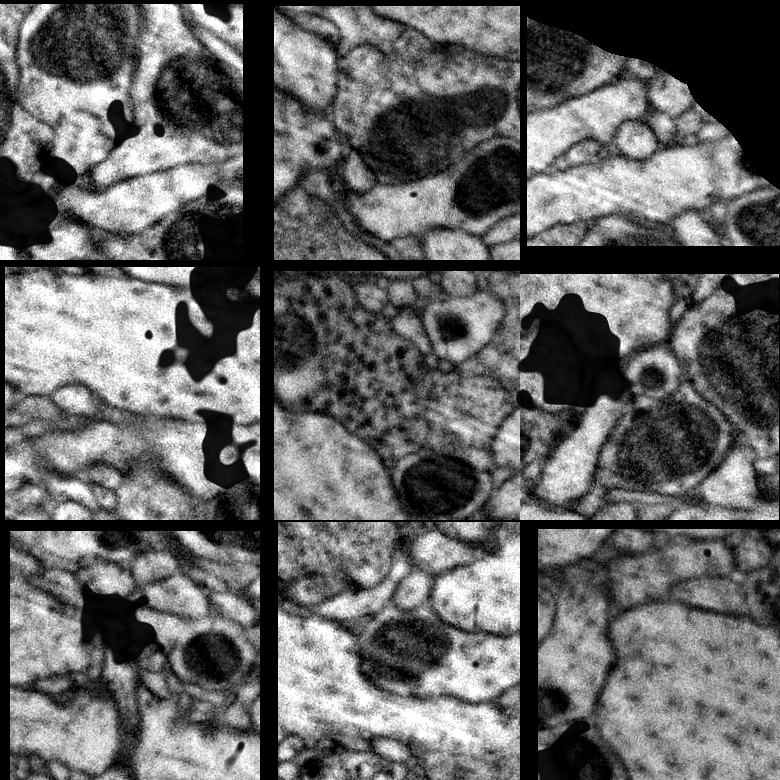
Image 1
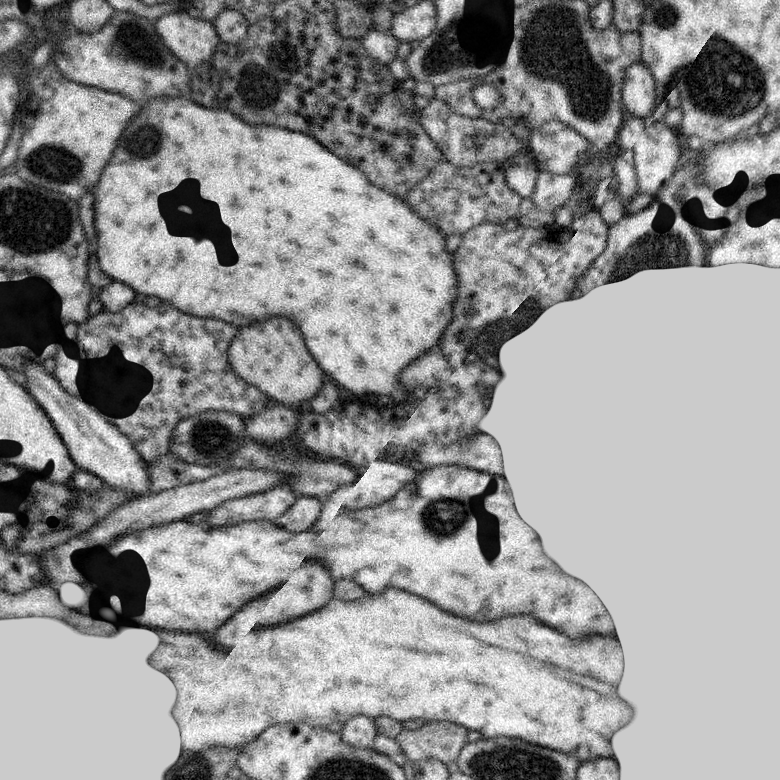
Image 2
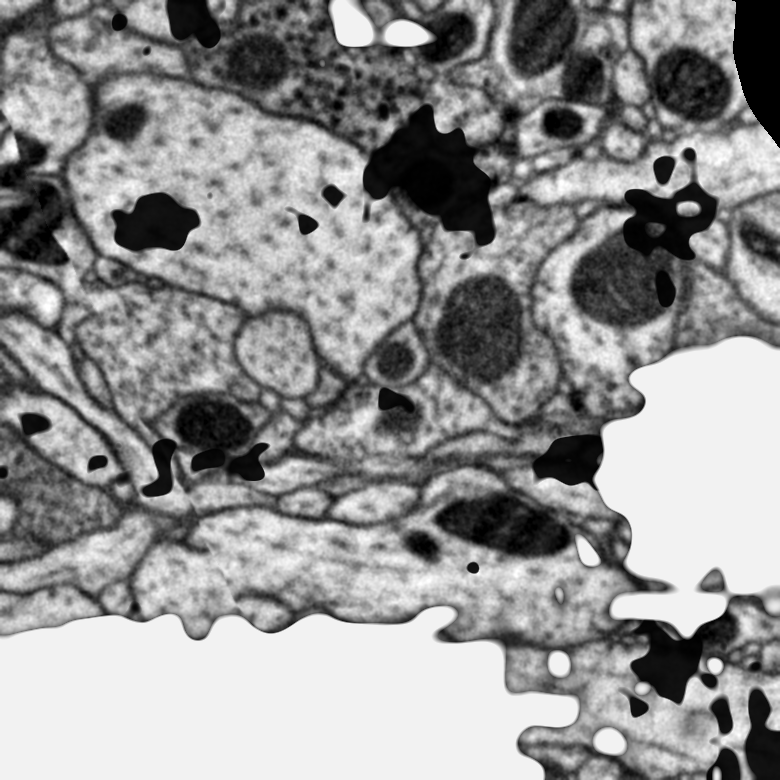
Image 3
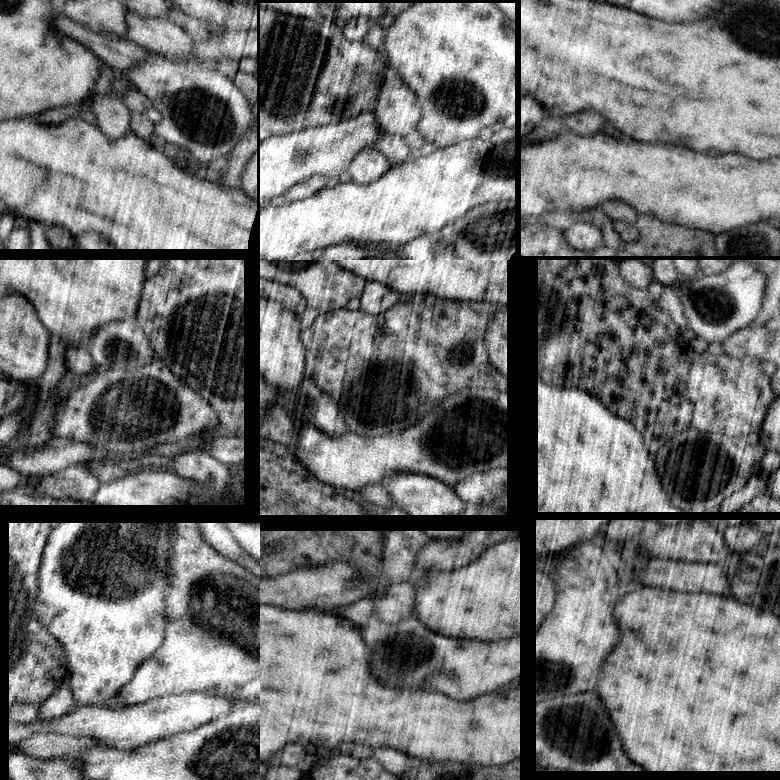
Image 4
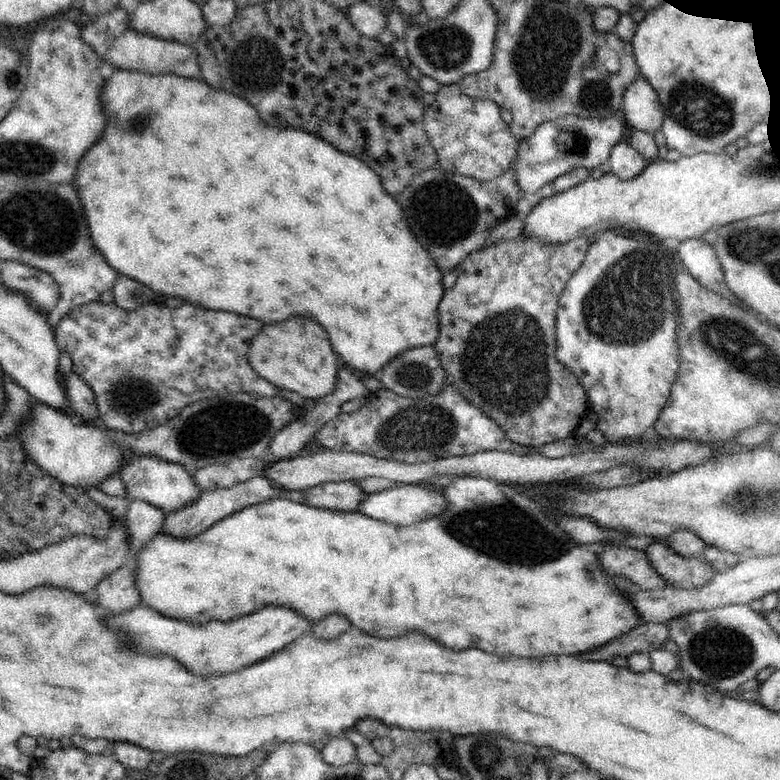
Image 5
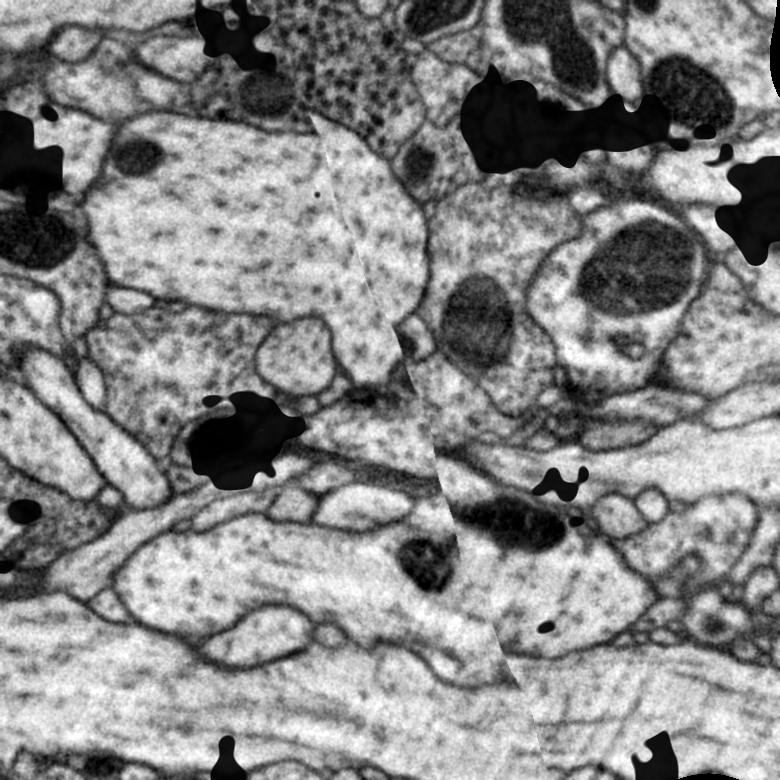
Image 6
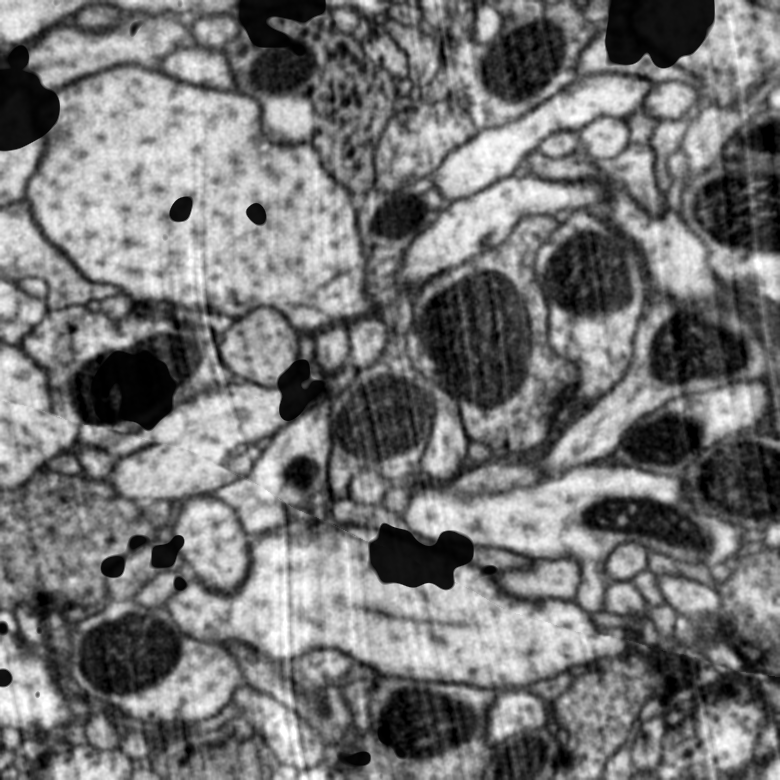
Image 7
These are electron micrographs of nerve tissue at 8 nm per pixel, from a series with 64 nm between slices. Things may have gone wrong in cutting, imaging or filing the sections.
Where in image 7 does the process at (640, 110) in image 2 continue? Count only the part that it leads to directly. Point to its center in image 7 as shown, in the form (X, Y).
(669, 101)

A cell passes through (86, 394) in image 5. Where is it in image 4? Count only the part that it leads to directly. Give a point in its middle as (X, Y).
(328, 420)

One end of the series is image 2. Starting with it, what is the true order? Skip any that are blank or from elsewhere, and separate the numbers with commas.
2, 6, 3, 5, 4, 1, 7

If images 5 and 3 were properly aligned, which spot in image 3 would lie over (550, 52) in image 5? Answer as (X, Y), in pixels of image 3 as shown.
(543, 38)

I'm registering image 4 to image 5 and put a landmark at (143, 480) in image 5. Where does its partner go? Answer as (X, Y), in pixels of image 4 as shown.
(395, 482)

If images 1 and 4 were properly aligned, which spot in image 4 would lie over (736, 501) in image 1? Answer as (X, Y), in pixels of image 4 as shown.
(202, 471)

